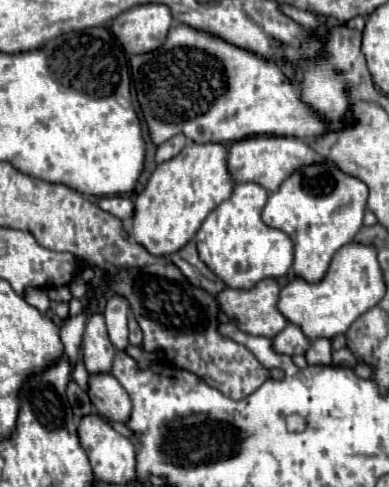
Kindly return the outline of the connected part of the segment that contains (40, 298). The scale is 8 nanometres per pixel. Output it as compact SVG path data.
M26 289L26 301L40 313L46 313L50 309L50 297L44 289Z

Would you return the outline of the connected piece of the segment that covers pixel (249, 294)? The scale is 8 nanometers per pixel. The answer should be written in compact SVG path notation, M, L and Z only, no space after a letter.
M264 279L260 283L256 283L252 289L244 291L244 289L224 289L216 295L216 301L220 305L220 311L232 319L238 329L244 329L244 333L252 333L252 335L262 335L262 337L274 337L278 335L284 325L288 323L276 309L278 303L278 293L280 287L274 279Z

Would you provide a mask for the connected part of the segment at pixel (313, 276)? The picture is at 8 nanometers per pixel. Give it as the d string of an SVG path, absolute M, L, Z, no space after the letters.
M312 163L292 173L276 193L268 195L268 205L262 211L262 221L274 229L284 229L294 243L294 273L316 283L324 277L332 255L348 245L358 229L366 209L368 187L364 181L340 171L334 163Z

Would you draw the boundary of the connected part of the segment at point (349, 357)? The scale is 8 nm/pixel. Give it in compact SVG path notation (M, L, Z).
M344 347L344 349L340 349L340 351L334 351L332 363L334 363L334 365L340 365L340 367L356 367L358 359Z

